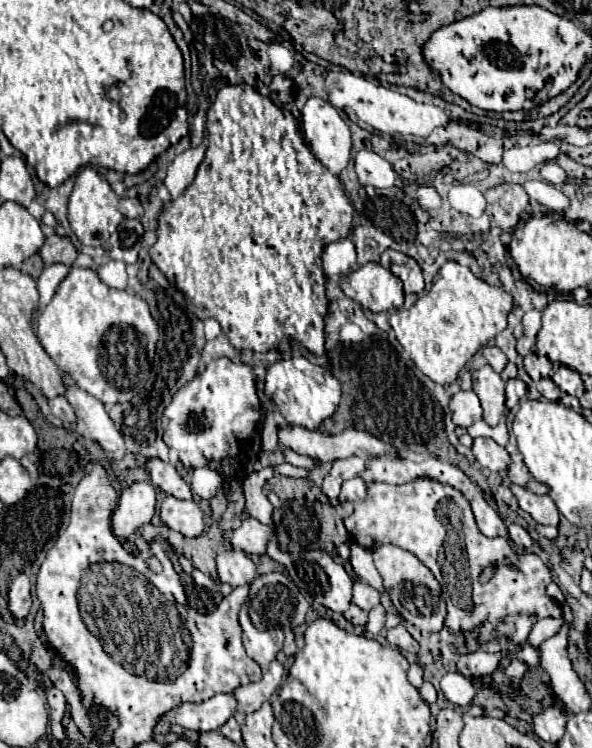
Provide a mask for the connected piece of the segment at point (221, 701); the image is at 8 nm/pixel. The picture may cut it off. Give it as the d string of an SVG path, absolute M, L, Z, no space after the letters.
M218 693L202 703L182 703L176 709L176 723L192 731L218 731L236 713L236 699Z

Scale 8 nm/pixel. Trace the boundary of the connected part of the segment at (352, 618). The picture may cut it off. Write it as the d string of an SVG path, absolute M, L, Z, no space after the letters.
M350 605L350 609L344 613L344 617L352 623L352 625L366 625L366 621L368 621L368 613L366 611L362 611L358 605Z

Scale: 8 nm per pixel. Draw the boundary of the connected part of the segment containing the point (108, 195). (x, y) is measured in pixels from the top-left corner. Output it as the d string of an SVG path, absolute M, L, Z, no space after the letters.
M84 167L74 181L74 189L68 201L68 221L72 225L72 231L80 239L80 243L92 247L104 245L122 219L124 217L118 211L118 195L112 191L108 181L102 179L96 169Z

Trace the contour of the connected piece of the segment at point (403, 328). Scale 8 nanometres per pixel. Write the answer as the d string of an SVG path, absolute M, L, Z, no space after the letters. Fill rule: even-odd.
M446 261L440 273L442 277L410 309L396 309L390 315L390 325L392 325L396 339L404 347L404 351L410 355L416 367L424 373L422 379L418 380L430 393L434 394L443 408L444 426L450 443L458 453L474 463L475 457L471 449L459 444L455 433L456 426L452 421L452 413L449 409L450 396L443 386L452 385L460 369L472 359L472 355L480 347L484 347L490 339L494 339L500 331L506 329L508 325L506 319L514 307L514 299L502 287L488 285L486 281L476 277L468 267L456 261Z

